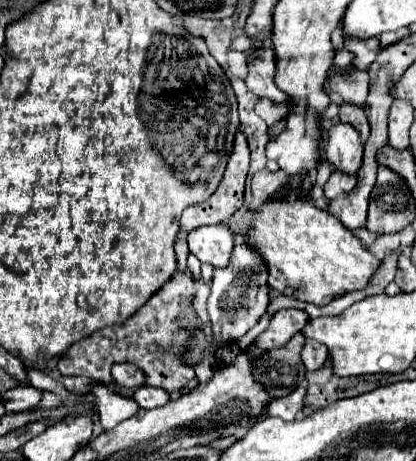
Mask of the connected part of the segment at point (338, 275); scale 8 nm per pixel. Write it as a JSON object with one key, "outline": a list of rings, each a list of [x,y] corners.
{"outline":[[[267,201],[257,211],[247,211],[237,223],[231,225],[235,241],[247,241],[253,245],[269,265],[269,287],[279,291],[281,295],[293,297],[297,301],[327,305],[335,297],[341,297],[351,291],[363,291],[371,285],[373,275],[379,271],[381,261],[347,229],[343,223],[331,213],[313,207],[311,203],[283,203],[283,201]]]}

